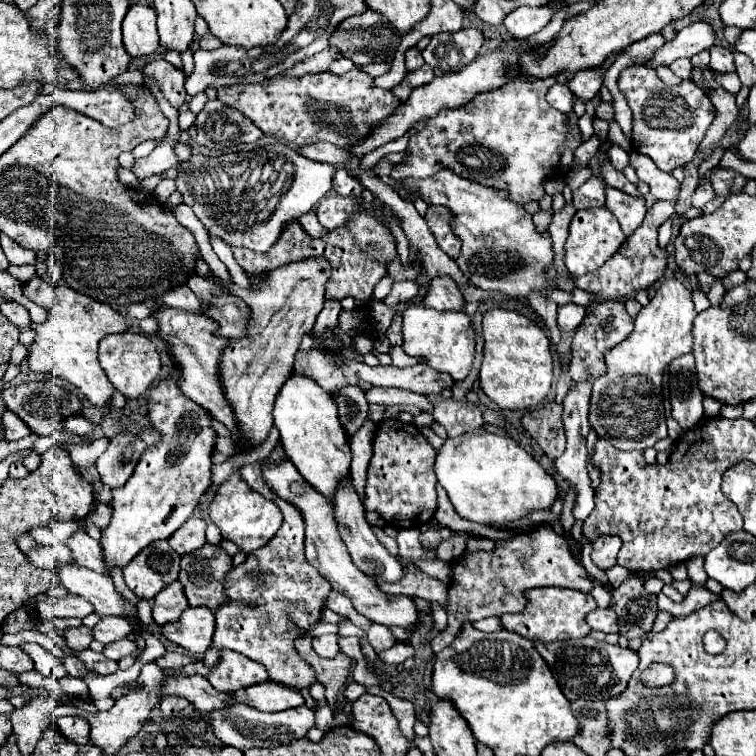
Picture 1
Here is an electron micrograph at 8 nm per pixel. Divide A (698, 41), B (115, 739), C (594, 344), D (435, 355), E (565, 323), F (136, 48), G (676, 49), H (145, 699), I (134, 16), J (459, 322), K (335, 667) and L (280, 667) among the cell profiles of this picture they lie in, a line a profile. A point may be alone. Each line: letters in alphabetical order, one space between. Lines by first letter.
A G
B H
C
D J
E
F I
K
L

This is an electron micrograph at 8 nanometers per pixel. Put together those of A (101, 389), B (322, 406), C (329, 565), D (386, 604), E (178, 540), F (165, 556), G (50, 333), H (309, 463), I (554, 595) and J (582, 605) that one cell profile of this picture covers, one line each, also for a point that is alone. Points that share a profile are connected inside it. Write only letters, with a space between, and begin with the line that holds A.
A G
B H
C D
E
F
I J

